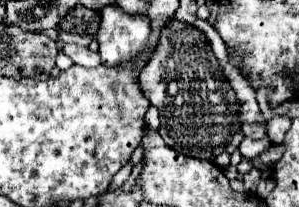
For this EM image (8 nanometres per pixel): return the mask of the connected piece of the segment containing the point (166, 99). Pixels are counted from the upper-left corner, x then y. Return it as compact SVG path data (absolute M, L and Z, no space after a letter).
M168 19L168 23L162 27L158 47L154 49L150 61L146 63L146 69L140 73L140 85L144 97L158 107L160 111L160 135L162 139L172 147L178 149L184 155L196 157L196 159L214 159L222 151L226 151L232 135L240 131L240 103L236 103L236 93L230 87L230 81L224 77L222 67L206 39L206 35L194 25L186 25L178 19Z

